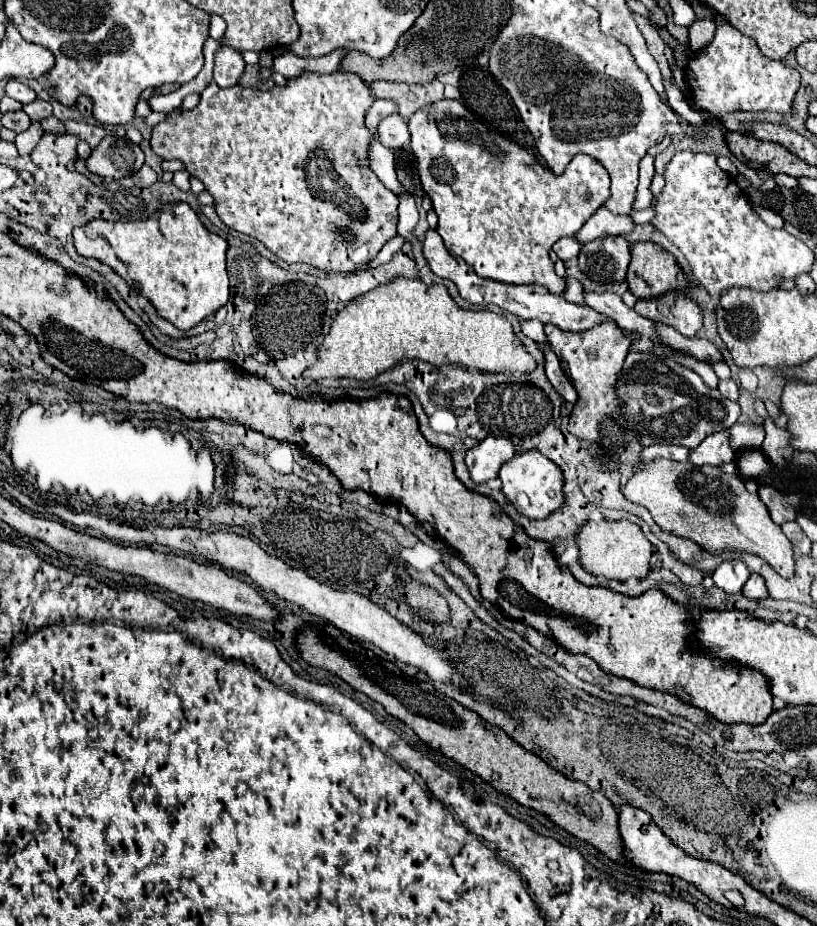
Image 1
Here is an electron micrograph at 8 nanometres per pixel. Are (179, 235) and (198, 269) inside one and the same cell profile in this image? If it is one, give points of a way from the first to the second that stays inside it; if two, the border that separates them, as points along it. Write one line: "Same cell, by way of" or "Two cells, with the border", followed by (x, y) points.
Same cell, by way of (200, 259)

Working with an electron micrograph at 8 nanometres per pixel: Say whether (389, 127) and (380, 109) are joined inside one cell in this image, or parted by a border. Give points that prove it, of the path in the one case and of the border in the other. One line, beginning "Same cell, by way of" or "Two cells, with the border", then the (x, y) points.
Two cells, with the border (376, 131), (378, 124), (384, 118), (387, 118), (389, 115), (397, 113)

